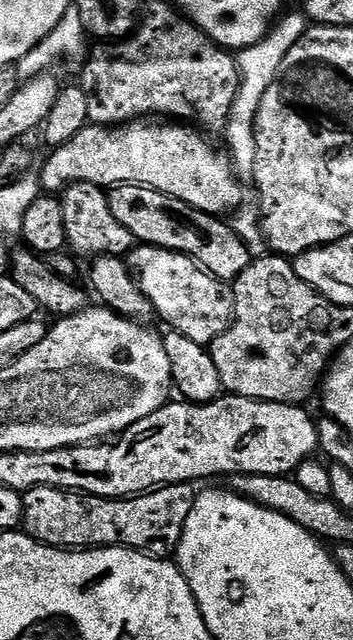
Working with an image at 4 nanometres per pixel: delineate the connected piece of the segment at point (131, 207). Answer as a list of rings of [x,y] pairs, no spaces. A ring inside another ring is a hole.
[[[122,183],[109,191],[111,213],[119,225],[133,235],[138,244],[165,247],[180,255],[189,255],[217,279],[232,281],[247,269],[251,262],[249,249],[224,218],[208,215],[170,195],[159,193],[140,183]]]

